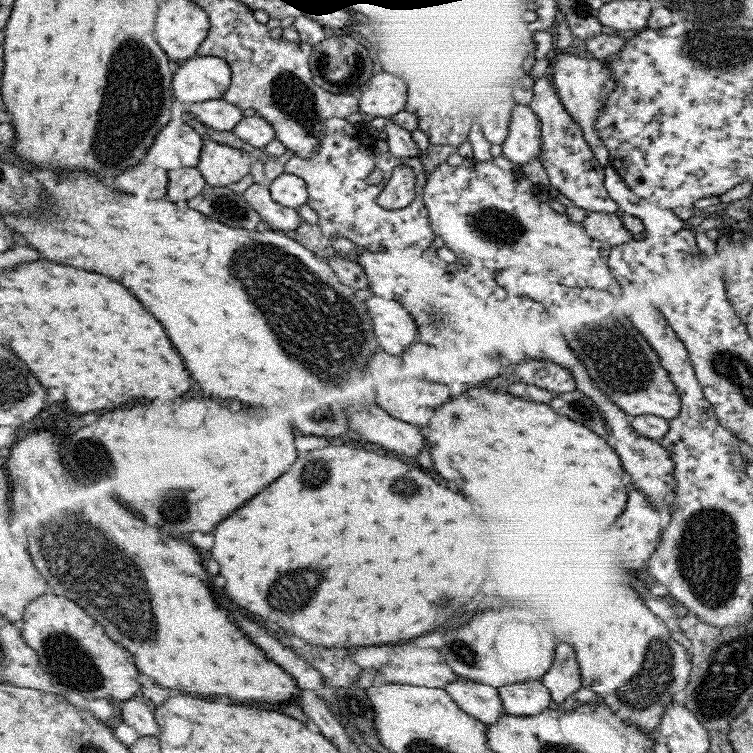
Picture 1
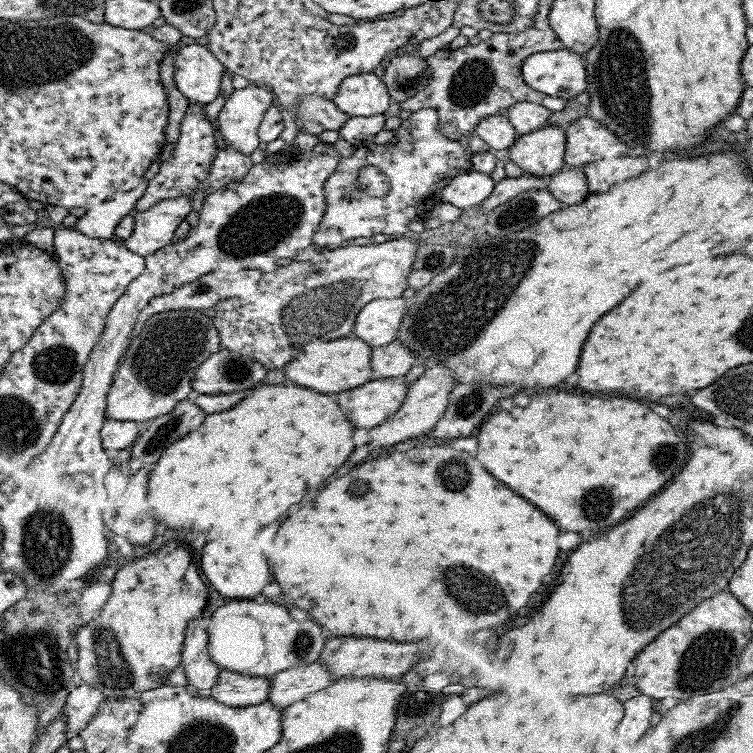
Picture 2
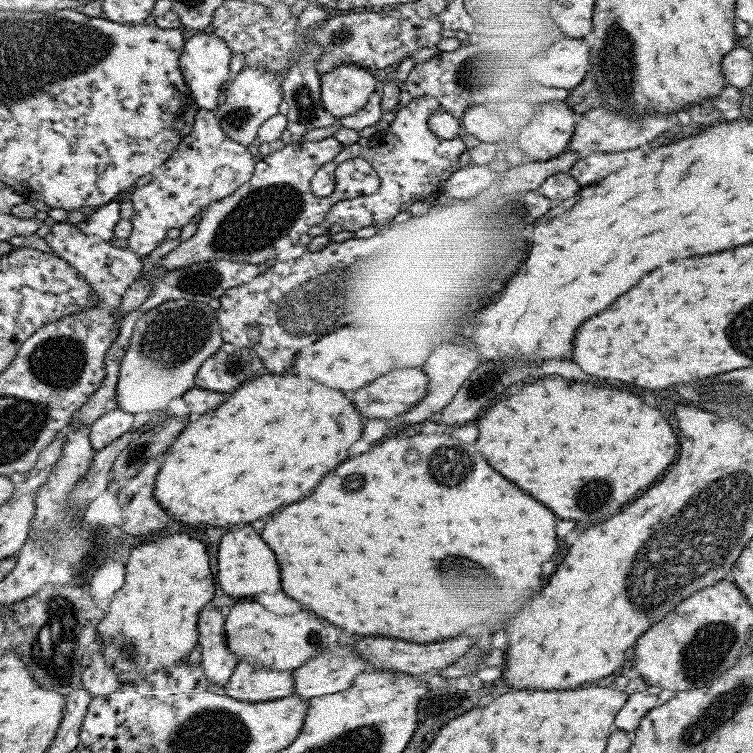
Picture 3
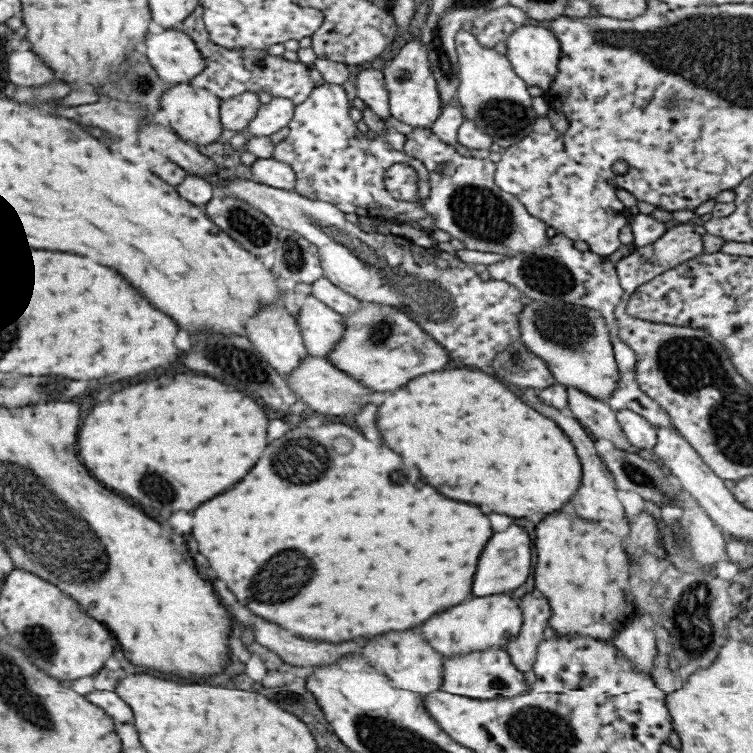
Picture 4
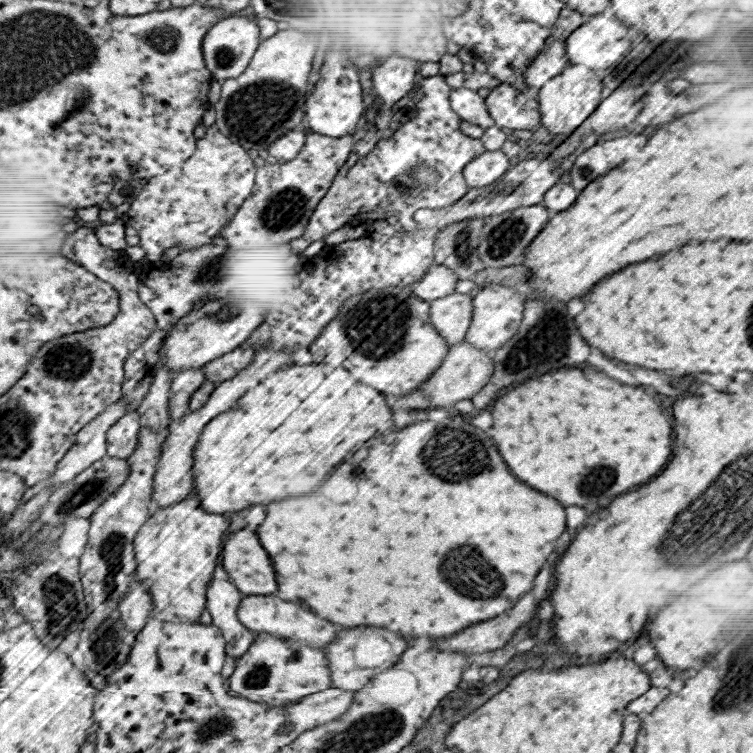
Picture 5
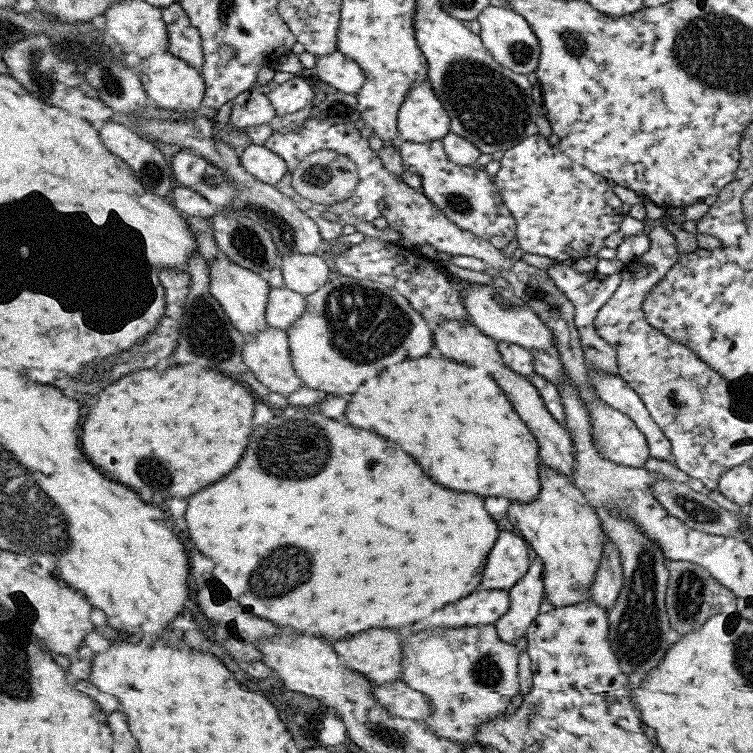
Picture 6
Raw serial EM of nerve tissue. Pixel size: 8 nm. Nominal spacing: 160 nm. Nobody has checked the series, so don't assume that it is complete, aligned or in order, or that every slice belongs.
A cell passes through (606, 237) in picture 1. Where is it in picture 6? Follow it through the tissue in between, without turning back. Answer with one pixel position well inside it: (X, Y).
(560, 211)

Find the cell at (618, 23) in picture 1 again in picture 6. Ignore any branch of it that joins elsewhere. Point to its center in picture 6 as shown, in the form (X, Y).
(618, 2)

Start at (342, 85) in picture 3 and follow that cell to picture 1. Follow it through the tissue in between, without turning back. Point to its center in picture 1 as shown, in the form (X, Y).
(383, 96)

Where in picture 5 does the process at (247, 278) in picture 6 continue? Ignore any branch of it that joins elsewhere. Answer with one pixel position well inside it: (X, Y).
(498, 311)

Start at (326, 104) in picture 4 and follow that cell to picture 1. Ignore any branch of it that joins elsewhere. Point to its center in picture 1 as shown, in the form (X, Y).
(335, 178)

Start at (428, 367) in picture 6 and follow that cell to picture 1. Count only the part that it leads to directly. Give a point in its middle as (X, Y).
(547, 477)

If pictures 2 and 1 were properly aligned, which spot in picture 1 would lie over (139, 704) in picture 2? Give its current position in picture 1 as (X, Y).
(613, 704)

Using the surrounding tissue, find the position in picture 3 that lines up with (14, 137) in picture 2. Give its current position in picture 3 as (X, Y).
(7, 134)

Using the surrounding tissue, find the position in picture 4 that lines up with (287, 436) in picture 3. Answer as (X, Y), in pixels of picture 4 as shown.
(465, 436)

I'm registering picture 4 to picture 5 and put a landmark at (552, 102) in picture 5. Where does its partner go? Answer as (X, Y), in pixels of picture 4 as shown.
(200, 102)

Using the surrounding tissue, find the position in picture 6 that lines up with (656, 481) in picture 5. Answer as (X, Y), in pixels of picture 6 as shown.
(96, 481)

